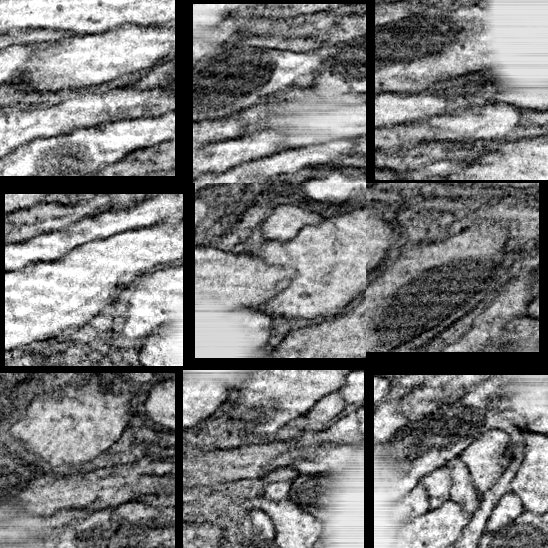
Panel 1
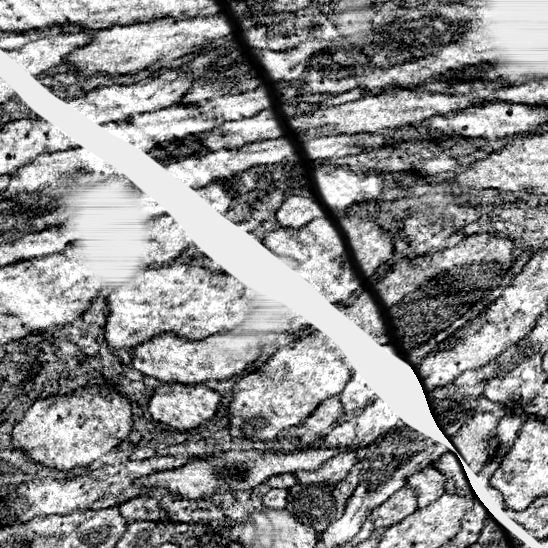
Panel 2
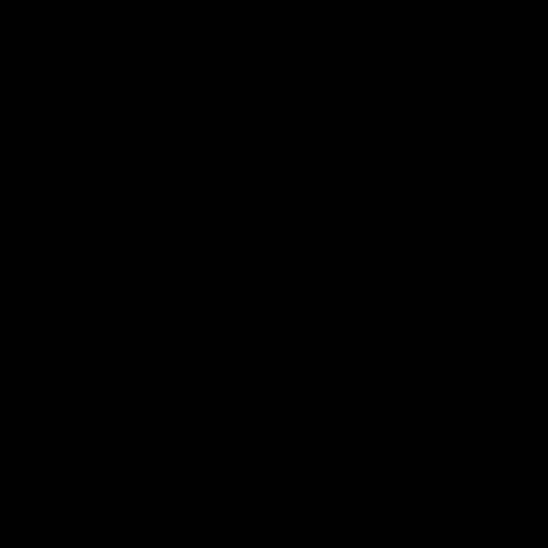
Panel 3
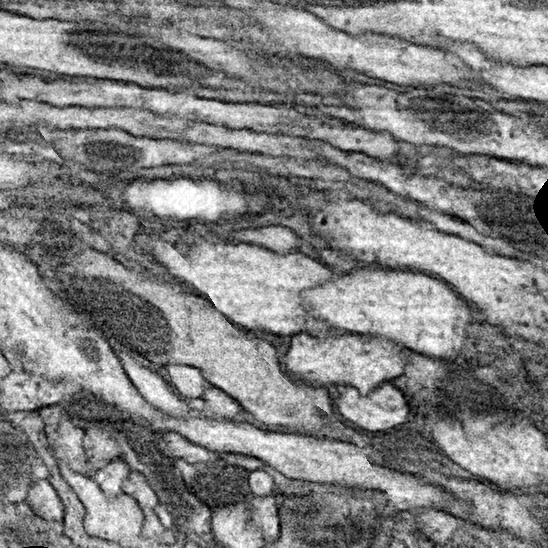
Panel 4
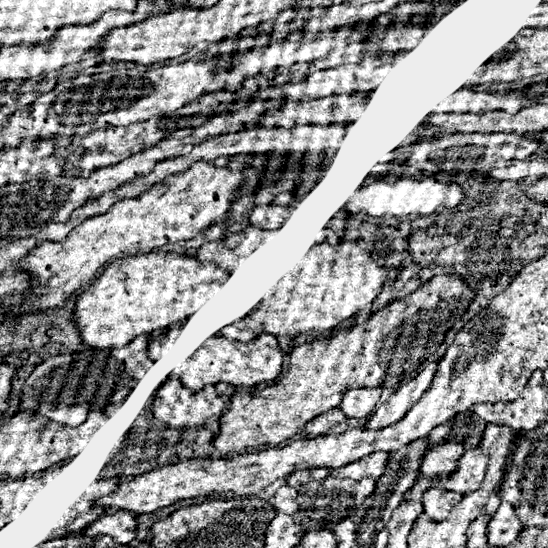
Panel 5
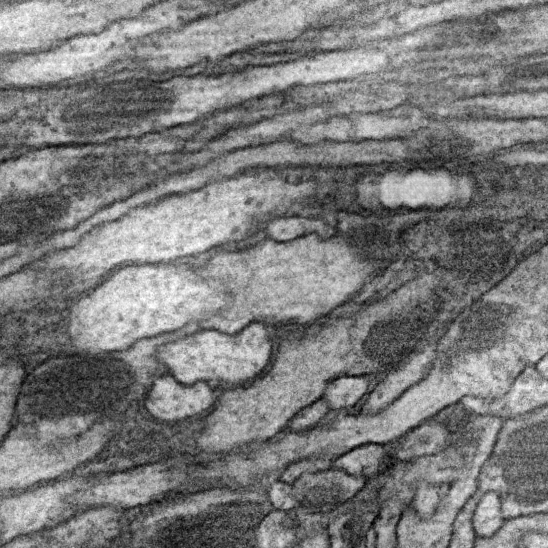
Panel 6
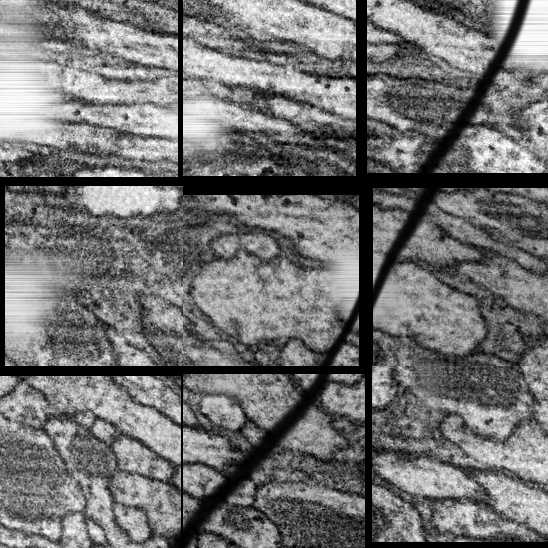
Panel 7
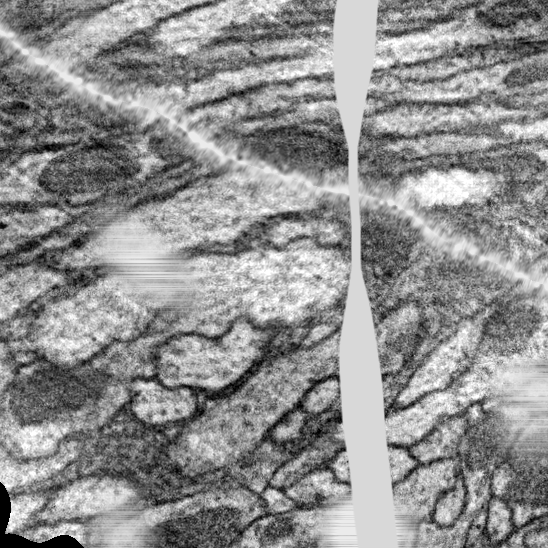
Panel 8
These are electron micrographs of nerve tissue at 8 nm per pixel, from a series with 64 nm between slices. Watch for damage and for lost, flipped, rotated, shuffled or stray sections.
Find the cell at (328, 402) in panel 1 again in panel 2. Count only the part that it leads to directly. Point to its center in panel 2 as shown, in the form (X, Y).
(329, 412)

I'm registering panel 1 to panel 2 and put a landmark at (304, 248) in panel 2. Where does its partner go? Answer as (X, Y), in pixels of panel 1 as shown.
(293, 258)

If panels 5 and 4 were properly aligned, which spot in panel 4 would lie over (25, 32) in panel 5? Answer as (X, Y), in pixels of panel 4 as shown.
(520, 51)

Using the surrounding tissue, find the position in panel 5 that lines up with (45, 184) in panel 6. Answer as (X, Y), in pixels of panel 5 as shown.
(37, 177)

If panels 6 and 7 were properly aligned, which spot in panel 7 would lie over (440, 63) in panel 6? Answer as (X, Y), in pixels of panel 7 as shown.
(106, 60)

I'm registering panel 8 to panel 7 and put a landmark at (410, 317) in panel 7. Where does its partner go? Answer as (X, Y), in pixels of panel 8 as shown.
(115, 323)

